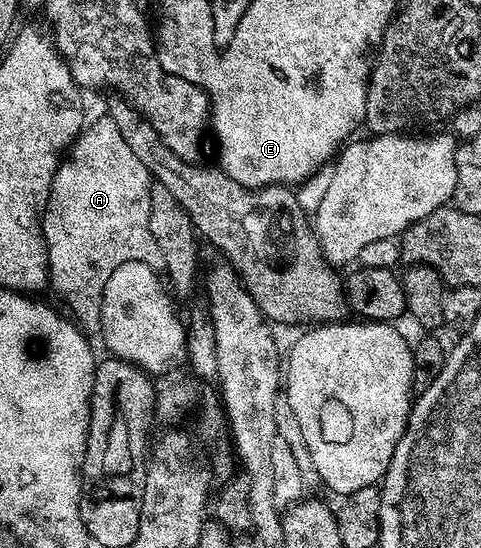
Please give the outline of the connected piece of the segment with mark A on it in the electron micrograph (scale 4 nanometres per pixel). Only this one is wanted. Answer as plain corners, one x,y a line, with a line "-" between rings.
100,116
95,123
88,125
75,139
69,153
60,161
53,176
47,206
42,212
43,239
47,241
47,265
49,282
59,289
61,297
67,301
66,309
73,315
80,330
88,336
98,335
101,331
99,313
99,291
107,276
105,262
105,244
109,244
111,232
117,234
117,226
123,222
139,222
147,214
147,190
153,185
151,173
137,160
137,152
129,149
121,136
117,124
106,116

